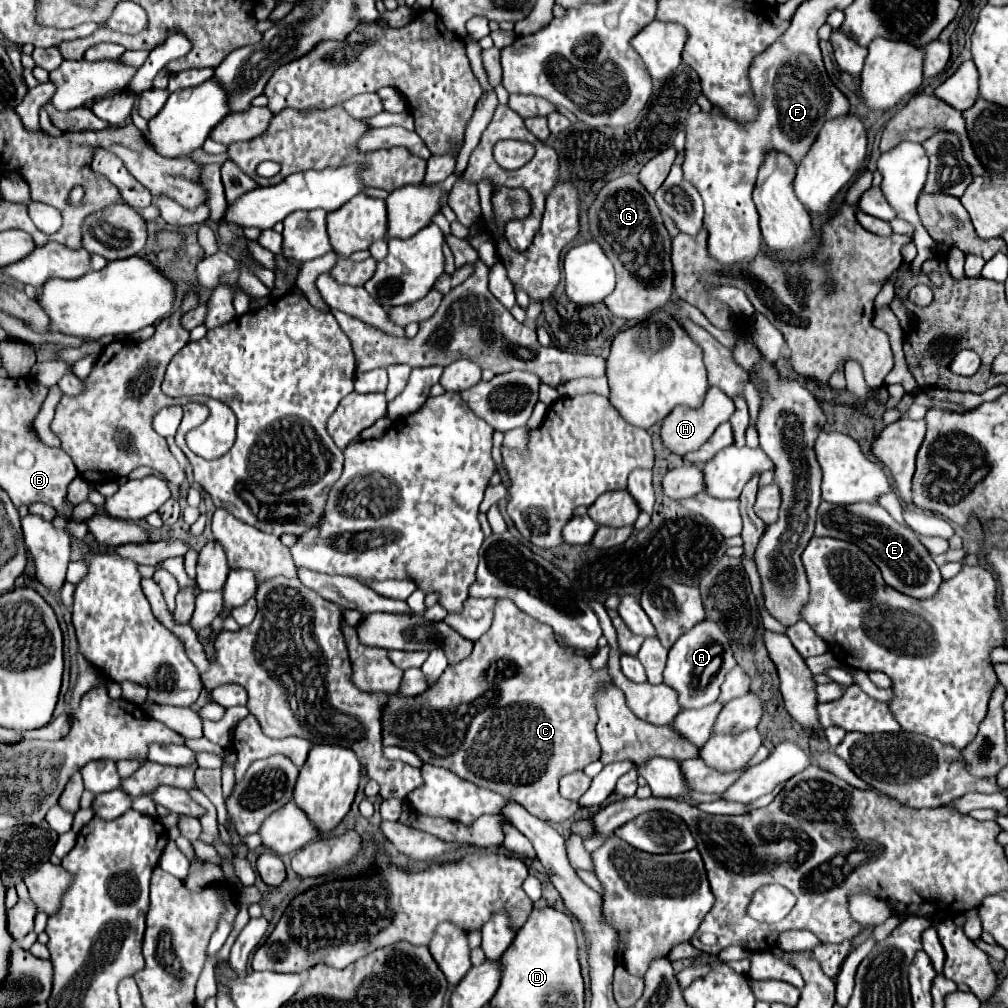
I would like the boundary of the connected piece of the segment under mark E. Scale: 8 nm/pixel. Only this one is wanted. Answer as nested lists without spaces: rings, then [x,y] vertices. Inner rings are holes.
[[[822,501],[818,509],[818,521],[816,521],[816,537],[836,537],[850,543],[856,543],[860,549],[868,553],[868,557],[880,567],[884,581],[914,599],[928,599],[934,595],[942,583],[938,565],[944,565],[948,561],[960,561],[966,553],[962,549],[948,549],[942,555],[936,555],[934,561],[926,547],[918,541],[918,537],[904,525],[896,523],[886,509],[880,505],[870,503],[854,503],[854,505],[832,505]]]

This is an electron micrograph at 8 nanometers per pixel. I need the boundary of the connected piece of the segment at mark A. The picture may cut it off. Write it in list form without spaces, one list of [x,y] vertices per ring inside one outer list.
[[[700,621],[688,633],[684,633],[668,651],[668,663],[664,669],[664,683],[678,691],[678,701],[682,709],[698,709],[718,699],[720,685],[726,673],[736,665],[728,637],[716,625],[716,621]]]

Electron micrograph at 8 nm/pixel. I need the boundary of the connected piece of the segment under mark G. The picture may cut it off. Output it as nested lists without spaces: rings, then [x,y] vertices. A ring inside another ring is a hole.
[[[622,175],[614,181],[610,181],[598,193],[596,201],[588,209],[588,223],[590,223],[590,233],[592,233],[594,241],[600,243],[600,247],[610,257],[610,261],[616,269],[616,289],[610,293],[610,297],[604,299],[610,313],[616,317],[622,317],[626,321],[632,321],[632,319],[644,319],[654,309],[664,307],[674,295],[674,273],[672,273],[672,261],[670,261],[672,239],[670,239],[668,229],[664,227],[662,215],[654,203],[652,195],[640,185],[640,181],[634,175]]]

